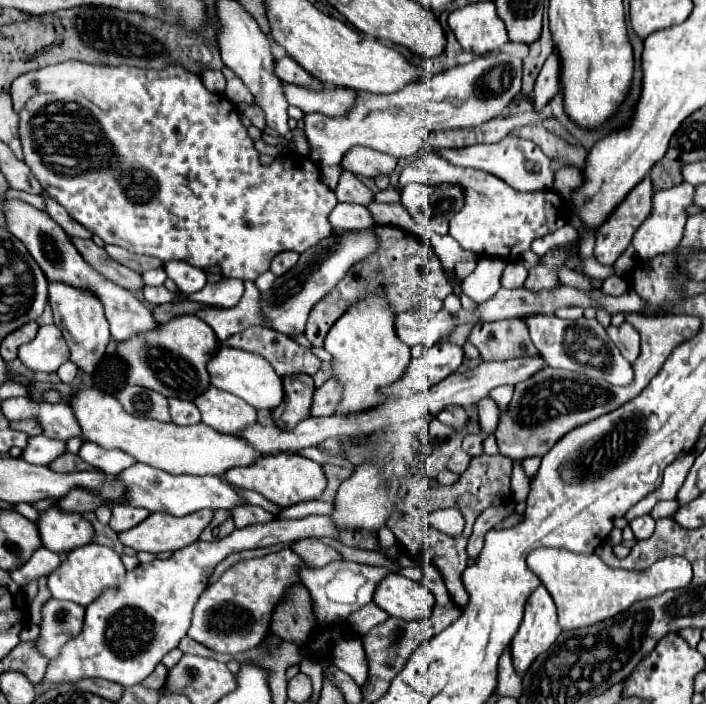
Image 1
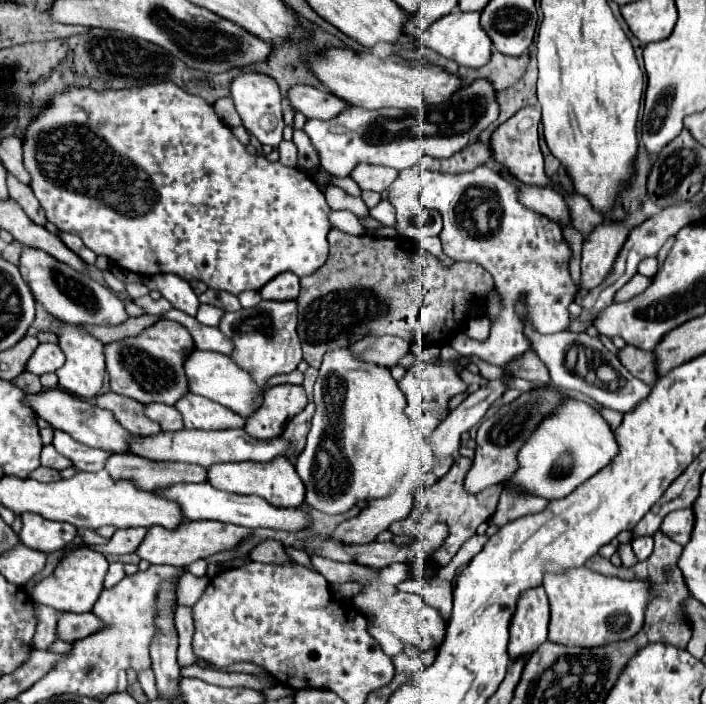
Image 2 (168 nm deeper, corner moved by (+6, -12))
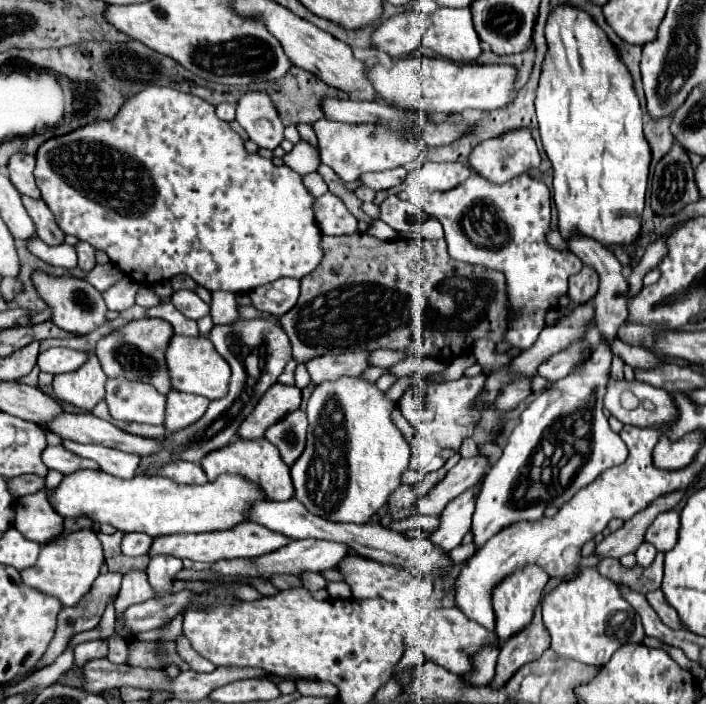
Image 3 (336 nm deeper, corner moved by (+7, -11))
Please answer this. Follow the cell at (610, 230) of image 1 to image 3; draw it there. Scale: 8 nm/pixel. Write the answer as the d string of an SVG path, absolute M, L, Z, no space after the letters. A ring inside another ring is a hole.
M582 267L578 275L574 275L568 283L568 297L576 305L584 305L594 299L596 295L596 273L590 271L590 267Z

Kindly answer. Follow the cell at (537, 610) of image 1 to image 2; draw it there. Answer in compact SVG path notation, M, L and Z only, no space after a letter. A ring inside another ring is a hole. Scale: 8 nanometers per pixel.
M533 588L521 596L513 614L509 632L509 658L519 660L531 656L545 640L549 626L549 602L543 588Z

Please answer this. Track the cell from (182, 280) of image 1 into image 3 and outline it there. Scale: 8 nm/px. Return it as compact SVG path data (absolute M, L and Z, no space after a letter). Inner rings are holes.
M176 291L172 295L172 305L176 305L180 313L184 313L188 319L194 319L194 321L210 313L210 305L204 303L194 291Z

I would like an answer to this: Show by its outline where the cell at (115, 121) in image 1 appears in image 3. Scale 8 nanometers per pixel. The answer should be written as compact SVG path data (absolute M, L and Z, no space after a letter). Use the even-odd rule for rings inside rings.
M148 87L128 99L118 115L110 121L98 121L92 125L86 125L74 133L68 133L64 137L54 137L48 139L36 153L36 185L42 193L42 199L50 207L50 211L56 217L56 223L60 229L68 235L76 235L78 239L90 243L94 249L106 251L112 263L116 263L128 277L132 277L136 283L160 283L168 281L174 275L188 275L192 277L198 285L206 287L208 291L230 291L230 293L248 293L260 285L272 283L280 277L294 277L302 279L304 275L312 273L318 263L322 253L320 247L320 229L316 225L314 217L314 197L306 191L302 185L302 177L288 169L286 165L276 167L270 159L264 159L260 155L250 155L244 149L244 141L240 135L226 123L220 121L214 113L214 105L206 103L200 97L180 93L176 89L168 87Z

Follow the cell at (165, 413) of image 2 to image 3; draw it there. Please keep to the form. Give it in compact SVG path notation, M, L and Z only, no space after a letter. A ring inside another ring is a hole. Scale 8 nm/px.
M108 379L106 381L106 405L112 419L164 425L166 397L156 387L142 381Z

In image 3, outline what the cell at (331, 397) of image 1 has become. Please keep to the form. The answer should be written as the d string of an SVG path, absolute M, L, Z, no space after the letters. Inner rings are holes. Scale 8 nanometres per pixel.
M294 411L288 413L284 419L268 427L266 439L278 447L282 461L292 467L294 461L302 455L304 445L306 445L306 413L304 411Z

